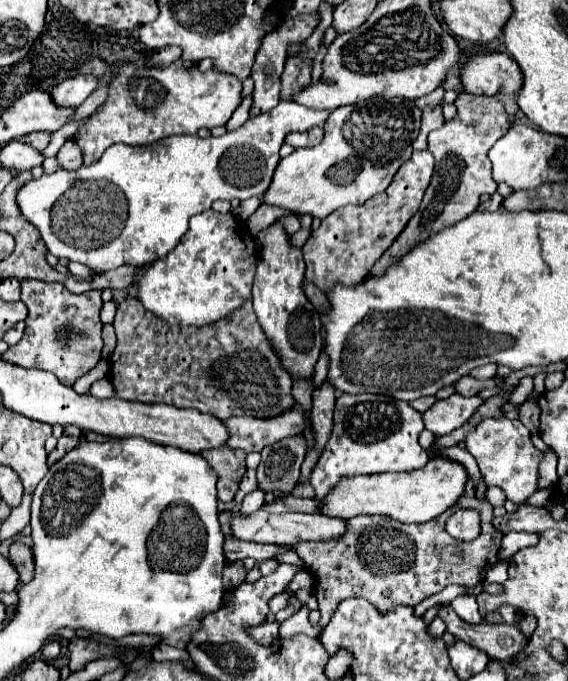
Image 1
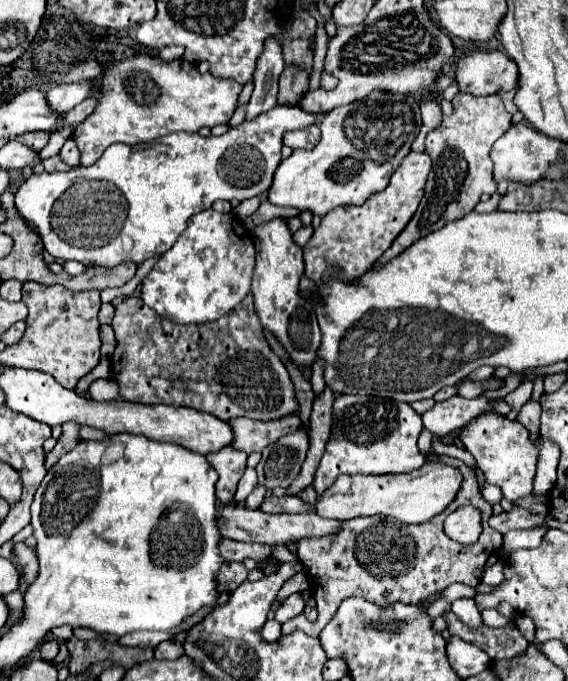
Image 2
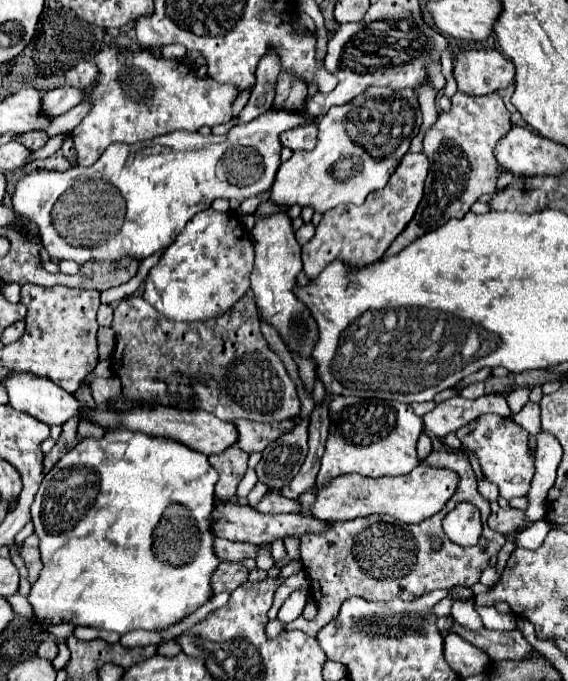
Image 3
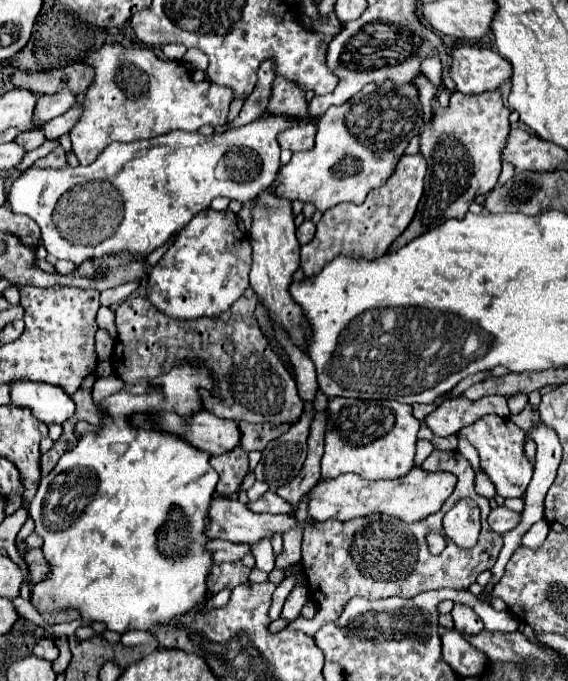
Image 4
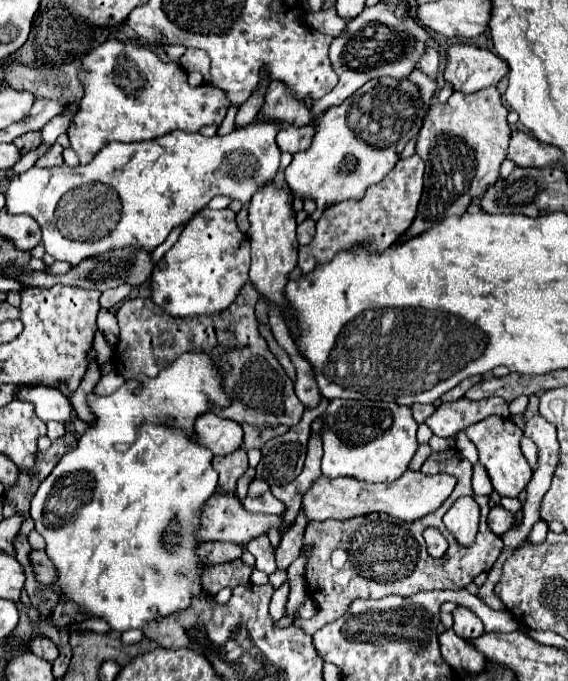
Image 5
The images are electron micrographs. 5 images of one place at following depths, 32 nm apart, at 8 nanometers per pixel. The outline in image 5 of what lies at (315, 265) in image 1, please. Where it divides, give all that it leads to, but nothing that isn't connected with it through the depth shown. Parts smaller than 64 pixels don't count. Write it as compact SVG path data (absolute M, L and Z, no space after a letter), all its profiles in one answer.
M418 154L398 160L396 168L380 180L380 184L374 184L364 192L360 200L344 200L340 204L334 204L332 208L326 208L322 218L316 226L316 236L310 244L298 248L298 266L304 274L312 272L312 268L318 262L332 260L340 250L352 248L354 244L368 242L374 250L384 250L392 246L412 224L418 212L418 202L422 196L422 184L424 184L424 162L418 158Z

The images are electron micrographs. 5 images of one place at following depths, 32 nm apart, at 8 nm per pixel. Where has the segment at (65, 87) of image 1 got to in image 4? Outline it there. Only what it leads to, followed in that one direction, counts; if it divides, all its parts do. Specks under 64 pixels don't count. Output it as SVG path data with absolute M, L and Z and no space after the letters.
M70 90L58 92L54 96L40 96L36 102L36 116L32 116L32 120L36 120L34 128L40 128L42 124L46 124L48 120L64 114L68 108L72 108L76 104L76 96Z

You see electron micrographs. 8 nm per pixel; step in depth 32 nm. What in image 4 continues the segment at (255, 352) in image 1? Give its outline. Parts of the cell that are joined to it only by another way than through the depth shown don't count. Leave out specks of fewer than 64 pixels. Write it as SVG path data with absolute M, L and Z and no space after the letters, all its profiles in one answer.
M246 288L244 296L228 312L214 318L178 322L164 316L146 298L126 298L116 310L118 340L112 356L114 372L124 380L128 392L140 394L148 390L148 380L168 372L182 358L198 358L214 372L216 390L220 392L218 398L212 398L206 390L202 392L208 412L236 422L296 424L304 412L304 402L298 398L294 378L260 332L254 316L256 304L256 294L252 288Z

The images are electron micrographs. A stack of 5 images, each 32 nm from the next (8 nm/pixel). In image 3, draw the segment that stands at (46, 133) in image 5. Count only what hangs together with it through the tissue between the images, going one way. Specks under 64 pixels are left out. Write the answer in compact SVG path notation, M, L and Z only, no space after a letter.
M84 100L84 102L80 102L76 108L68 110L66 114L56 116L56 118L52 120L52 124L46 128L48 136L68 134L68 132L72 132L72 128L74 128L76 124L80 124L80 118L84 118L84 114L86 114L88 110L90 110L90 106L88 106L88 104L86 104L86 100Z

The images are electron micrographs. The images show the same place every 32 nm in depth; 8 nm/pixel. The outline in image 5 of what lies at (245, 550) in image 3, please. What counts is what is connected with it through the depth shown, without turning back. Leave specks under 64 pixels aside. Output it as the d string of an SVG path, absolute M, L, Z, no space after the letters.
M204 542L200 544L200 556L204 556L208 564L232 562L242 556L242 546L232 542Z

